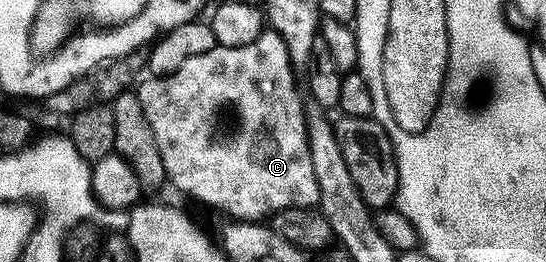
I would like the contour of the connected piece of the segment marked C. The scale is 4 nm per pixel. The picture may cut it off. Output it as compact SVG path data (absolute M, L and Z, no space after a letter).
M262 31L243 47L218 47L207 51L207 55L195 55L166 77L146 76L135 92L155 135L168 184L249 223L291 207L316 206L319 183L315 183L307 147L303 97L297 94L293 76L287 47L272 31Z

